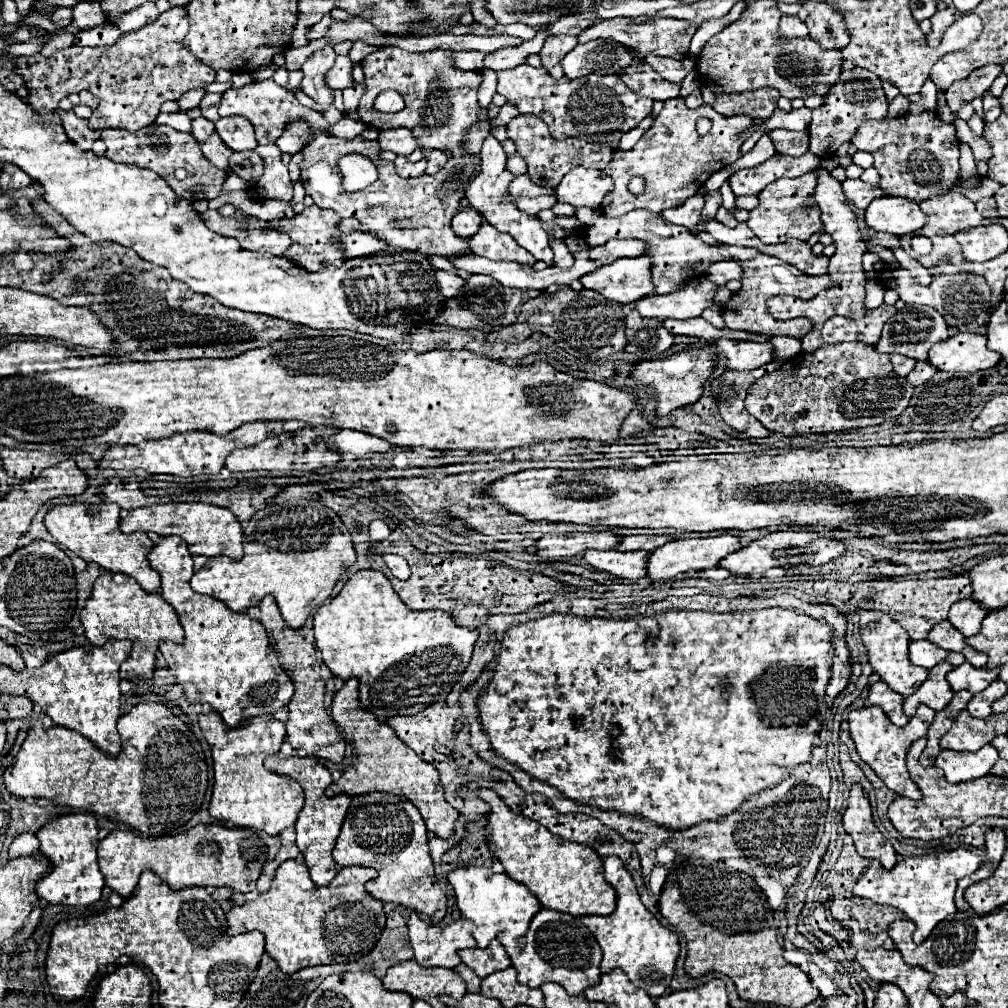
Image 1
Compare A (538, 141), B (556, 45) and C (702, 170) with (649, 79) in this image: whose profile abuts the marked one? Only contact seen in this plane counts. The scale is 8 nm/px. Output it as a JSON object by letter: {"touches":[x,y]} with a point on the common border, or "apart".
{"A":"apart","B":"apart","C":{"touches":[670,98]}}

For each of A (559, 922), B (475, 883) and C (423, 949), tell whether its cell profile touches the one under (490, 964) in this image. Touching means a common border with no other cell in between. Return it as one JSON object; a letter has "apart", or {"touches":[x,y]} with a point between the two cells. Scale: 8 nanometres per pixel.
{"A":{"touches":[507,954]},"B":{"touches":[489,943]},"C":{"touches":[463,949]}}

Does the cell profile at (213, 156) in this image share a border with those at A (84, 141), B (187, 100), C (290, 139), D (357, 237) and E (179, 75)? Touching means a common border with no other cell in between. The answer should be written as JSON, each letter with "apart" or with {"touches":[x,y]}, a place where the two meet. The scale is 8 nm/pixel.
{"A":"apart","B":"apart","C":"apart","D":"apart","E":"apart"}

